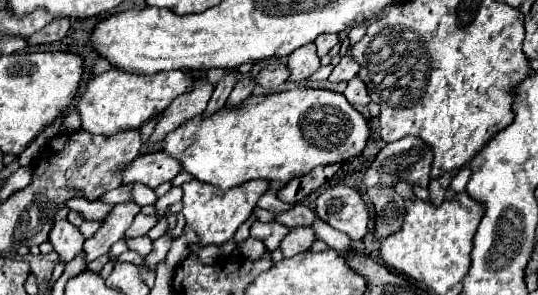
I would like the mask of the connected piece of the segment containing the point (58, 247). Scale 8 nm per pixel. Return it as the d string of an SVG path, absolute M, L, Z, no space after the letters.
M59 220L59 222L55 222L55 226L53 226L51 234L49 234L49 242L51 242L53 250L59 254L59 260L67 264L77 254L81 254L85 238L79 232L79 228L69 224L67 220Z

